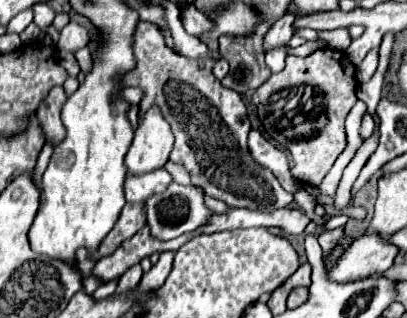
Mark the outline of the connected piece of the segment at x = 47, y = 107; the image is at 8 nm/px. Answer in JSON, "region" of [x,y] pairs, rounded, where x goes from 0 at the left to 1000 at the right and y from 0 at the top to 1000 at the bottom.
{"region":[[[138,270],[128,289],[118,289],[118,302],[108,308],[108,321],[93,333],[88,346],[88,365],[108,403],[108,421],[113,421],[113,440],[128,447],[133,459],[157,434],[162,421],[162,403],[152,390],[152,371],[147,371],[147,346],[152,346],[152,327],[162,321],[162,289],[152,270]]]}

